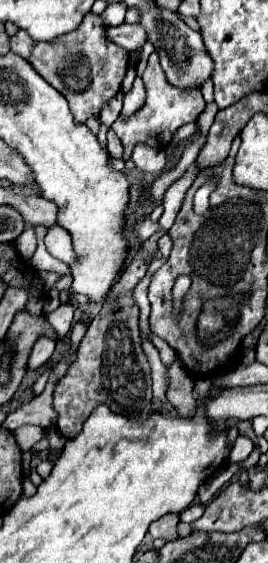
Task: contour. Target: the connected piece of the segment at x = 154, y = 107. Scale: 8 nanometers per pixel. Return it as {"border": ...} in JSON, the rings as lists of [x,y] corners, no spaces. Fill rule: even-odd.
{"border":[[[151,53],[149,61],[147,61],[147,67],[145,67],[145,73],[143,73],[143,83],[145,83],[145,89],[147,89],[145,105],[133,117],[129,117],[127,121],[117,119],[113,123],[113,131],[117,133],[121,143],[125,145],[123,159],[131,157],[133,145],[137,141],[145,141],[145,143],[149,143],[155,149],[165,149],[171,143],[171,135],[181,125],[193,123],[197,119],[197,115],[205,109],[205,101],[203,101],[203,95],[201,95],[199,87],[177,89],[175,85],[169,85],[167,77],[165,77],[165,73],[163,73],[163,69],[159,65],[159,55],[157,53]]]}

